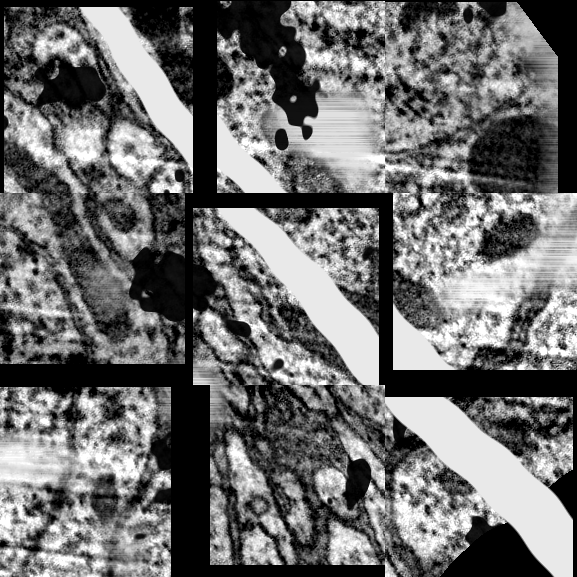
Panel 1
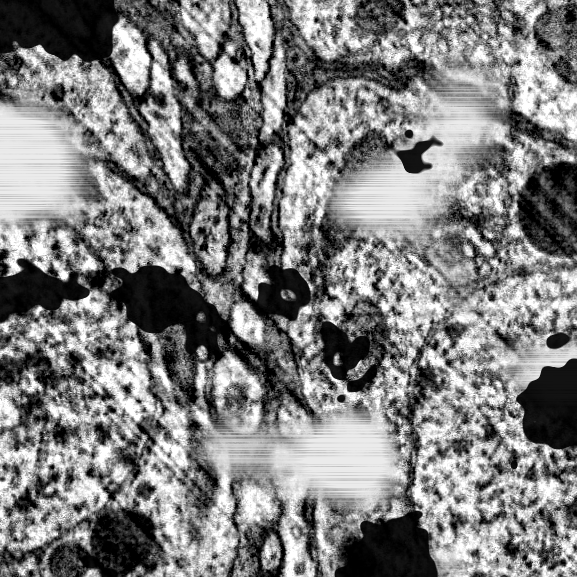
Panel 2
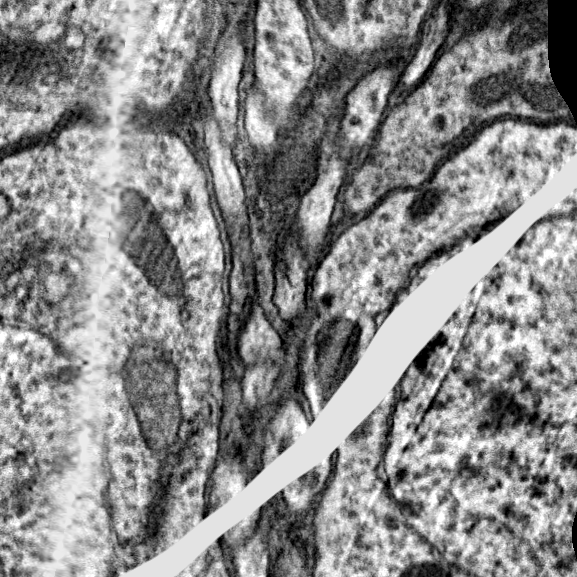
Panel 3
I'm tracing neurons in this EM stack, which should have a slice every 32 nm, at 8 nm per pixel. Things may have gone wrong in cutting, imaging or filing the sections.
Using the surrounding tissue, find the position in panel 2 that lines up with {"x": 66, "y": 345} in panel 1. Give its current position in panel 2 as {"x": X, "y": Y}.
{"x": 119, "y": 322}

